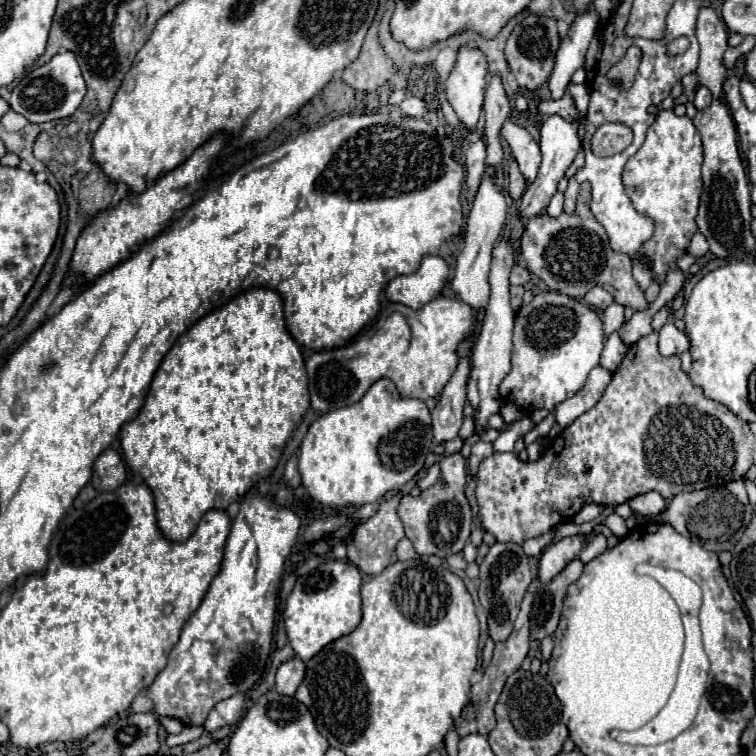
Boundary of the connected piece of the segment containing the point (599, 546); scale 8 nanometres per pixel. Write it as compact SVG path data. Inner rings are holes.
M600 534L600 536L596 536L596 538L592 540L592 544L580 554L580 560L586 564L586 562L594 560L596 556L600 556L604 550L606 550L606 538Z

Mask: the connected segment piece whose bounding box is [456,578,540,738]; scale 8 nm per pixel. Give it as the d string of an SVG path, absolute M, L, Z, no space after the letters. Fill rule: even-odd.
M534 578L532 584L530 584L530 588L528 588L528 592L524 594L522 604L520 604L520 614L518 614L518 618L516 618L516 624L514 624L512 634L508 636L508 640L496 644L494 656L492 656L488 668L484 670L482 680L472 686L470 700L468 700L468 704L466 704L466 708L464 708L462 716L460 716L460 720L456 722L456 728L458 728L458 736L460 736L460 738L464 738L464 736L468 736L468 734L484 734L484 736L486 736L488 732L494 730L494 726L496 726L494 704L496 704L496 700L498 700L498 696L500 696L500 692L502 692L502 688L504 688L506 678L508 678L512 672L516 672L516 670L520 668L520 664L522 664L522 660L526 658L528 648L530 648L530 610L532 610L532 602L534 602L534 598L536 598L538 586L540 586L540 580Z

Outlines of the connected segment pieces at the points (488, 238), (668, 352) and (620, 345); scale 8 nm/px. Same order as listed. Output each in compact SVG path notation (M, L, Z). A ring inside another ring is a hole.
M488 166L484 176L482 176L480 188L474 196L472 210L470 210L468 220L466 220L464 246L458 260L456 260L456 274L452 280L452 290L460 296L462 302L470 304L474 310L486 308L486 304L488 304L488 292L490 292L488 272L490 272L492 248L494 248L494 242L498 240L502 226L504 226L504 220L506 220L506 200L504 200L504 192L494 182L496 176L498 176L498 168L494 168L494 166Z
M672 322L664 324L660 330L660 354L662 356L680 356L690 348L690 342L684 332L680 332Z
M612 332L612 334L606 338L606 342L604 342L604 350L602 350L600 364L602 364L604 368L608 368L610 372L614 372L614 370L620 366L626 350L628 350L628 346L620 340L620 334L618 334L618 332Z

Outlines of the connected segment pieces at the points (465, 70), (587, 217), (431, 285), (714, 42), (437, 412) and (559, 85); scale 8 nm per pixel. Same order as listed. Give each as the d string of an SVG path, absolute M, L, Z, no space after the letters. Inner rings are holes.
M462 46L458 50L458 58L454 68L450 70L444 90L448 102L458 112L460 120L472 130L482 114L482 102L486 92L486 54L478 48Z
M584 200L578 202L574 214L560 214L558 218L550 218L546 212L542 212L530 218L522 234L520 254L526 262L526 268L544 280L550 290L572 298L582 298L590 288L600 284L622 306L628 306L634 312L648 308L644 292L632 276L632 260L608 248L608 236L604 228L596 224L596 218Z
M424 256L420 268L408 276L396 276L386 286L386 296L410 308L420 308L440 296L448 278L448 264L440 256Z
M712 8L700 10L696 36L700 42L700 64L696 70L698 84L712 88L714 98L718 98L726 78L722 54L728 48L728 32Z
M470 338L460 344L460 364L450 378L448 386L440 394L436 408L432 410L432 428L434 442L448 442L458 436L458 430L464 420L466 404L466 382L470 376Z
M590 6L576 16L568 34L562 38L560 48L556 52L556 66L548 80L548 88L554 100L562 98L568 92L572 74L584 66L584 54L590 46L590 40L596 34L596 26L598 26L598 12L594 6Z

